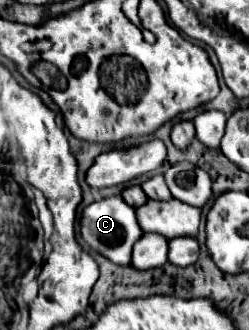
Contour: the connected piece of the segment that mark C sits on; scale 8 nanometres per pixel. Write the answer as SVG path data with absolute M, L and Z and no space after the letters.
M112 196L112 198L96 200L96 202L92 202L90 206L86 206L86 208L82 210L80 234L82 234L84 242L86 242L94 252L102 254L104 258L108 258L110 262L114 262L114 264L118 264L118 266L126 266L126 264L130 264L132 246L134 246L134 242L142 236L142 230L138 228L134 208L130 208L120 196Z

